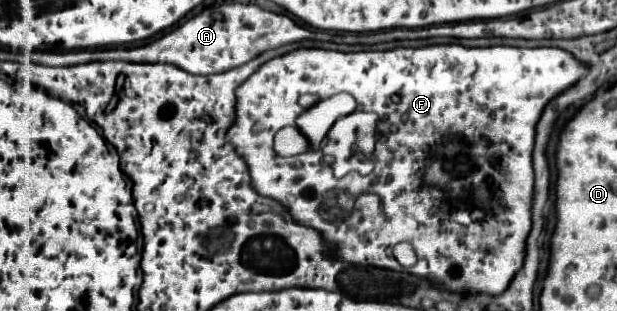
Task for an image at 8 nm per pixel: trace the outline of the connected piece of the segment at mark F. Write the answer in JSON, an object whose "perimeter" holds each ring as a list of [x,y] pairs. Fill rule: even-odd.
{"perimeter":[[[452,43],[361,53],[297,49],[285,57],[275,57],[273,61],[265,63],[239,87],[237,117],[229,129],[229,141],[249,163],[253,187],[261,195],[285,203],[293,219],[299,223],[319,229],[325,239],[337,245],[335,255],[339,259],[359,265],[385,267],[391,271],[425,275],[449,291],[483,291],[489,295],[499,295],[505,291],[515,271],[521,269],[525,257],[525,239],[531,231],[533,127],[537,125],[545,103],[549,103],[553,95],[559,95],[577,83],[581,75],[585,75],[585,67],[581,67],[573,55],[567,55],[567,51],[561,51],[557,47],[519,49],[497,45],[485,49],[469,49]],[[305,93],[317,93],[321,97],[351,93],[361,111],[373,111],[385,121],[387,141],[376,143],[375,169],[369,175],[351,171],[345,177],[335,179],[331,167],[325,167],[321,163],[319,151],[297,157],[279,157],[275,153],[273,137],[281,127],[295,125],[295,119],[301,113],[297,99]],[[389,125],[395,125],[397,129],[389,133]],[[460,152],[467,152],[466,158],[469,160],[459,163],[457,173],[454,170],[451,178],[451,173],[443,172],[442,166],[455,167],[456,164],[449,158]],[[481,182],[489,186],[493,195],[491,206],[486,211],[483,211],[475,196],[467,195]],[[401,242],[411,243],[419,257],[419,261],[409,269],[403,269],[391,253],[393,247]]]}

